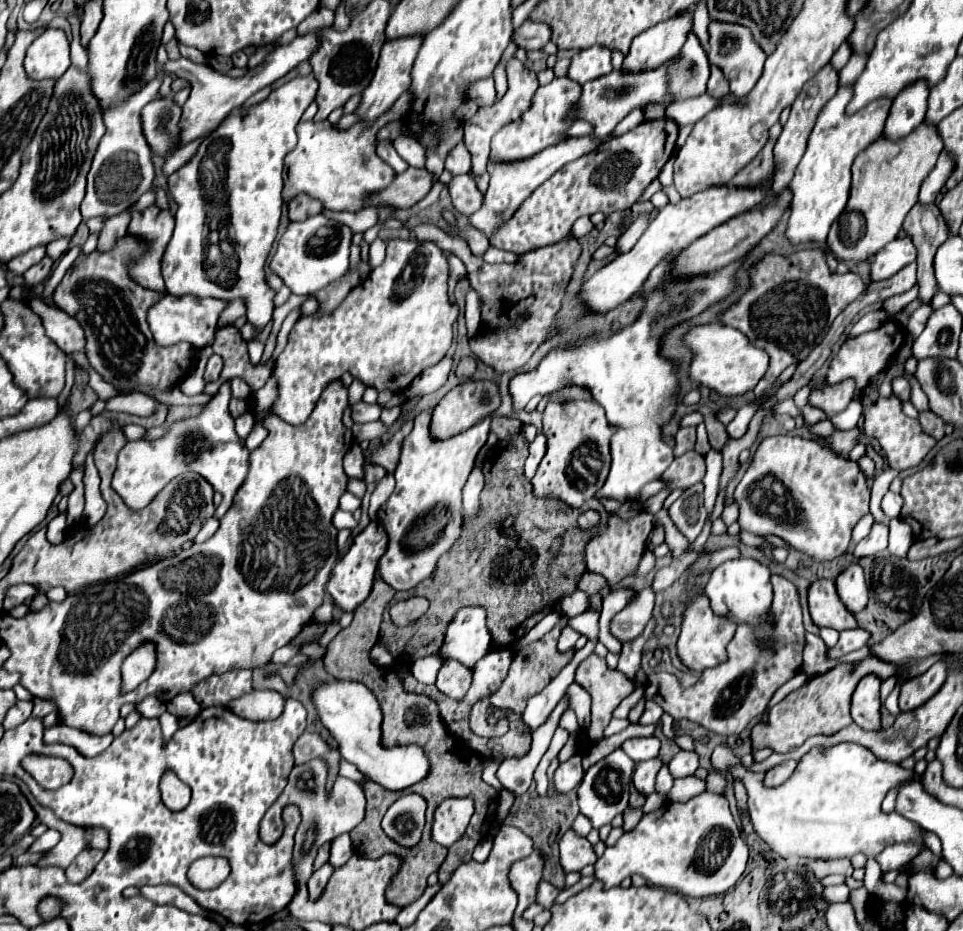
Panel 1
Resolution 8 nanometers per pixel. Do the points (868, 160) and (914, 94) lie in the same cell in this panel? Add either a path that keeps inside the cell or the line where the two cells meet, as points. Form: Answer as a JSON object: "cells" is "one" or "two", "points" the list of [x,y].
{"cells":"two","points":[[883,136],[892,142],[900,141],[903,137],[913,133],[924,122]]}

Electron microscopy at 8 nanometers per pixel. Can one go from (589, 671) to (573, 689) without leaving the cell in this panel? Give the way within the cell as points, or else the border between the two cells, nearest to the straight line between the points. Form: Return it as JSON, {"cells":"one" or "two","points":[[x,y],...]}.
{"cells":"two","points":[[574,682],[577,682],[591,696],[590,723],[588,724],[588,726],[583,728]]}

